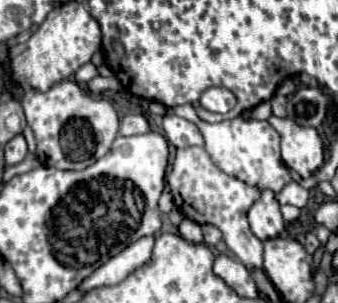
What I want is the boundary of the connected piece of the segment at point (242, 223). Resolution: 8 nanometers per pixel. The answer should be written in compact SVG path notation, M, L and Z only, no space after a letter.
M204 147L178 149L174 163L172 163L172 171L168 173L166 181L172 189L172 197L174 197L176 207L186 217L190 217L192 221L196 221L200 225L204 225L204 223L216 225L222 231L228 249L232 253L236 253L248 269L262 267L262 241L252 235L252 231L248 227L248 219L246 219L246 213L252 207L252 203L256 203L256 199L260 199L258 187L252 187L236 177L222 173L210 161Z

